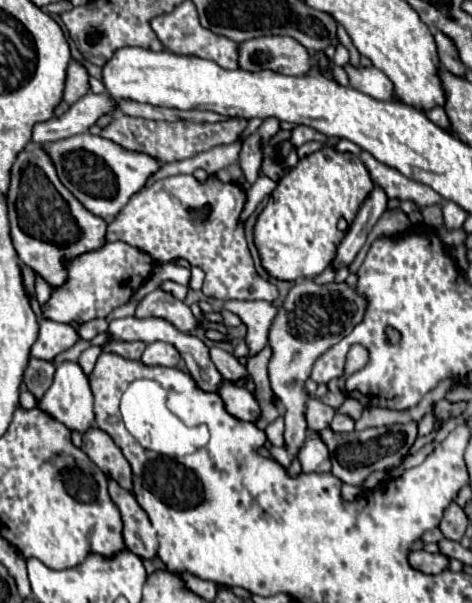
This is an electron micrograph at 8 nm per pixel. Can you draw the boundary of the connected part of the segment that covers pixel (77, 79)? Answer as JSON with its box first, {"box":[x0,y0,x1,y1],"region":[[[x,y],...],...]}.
{"box":[55,60,89,116],"region":[[[71,60],[69,68],[67,68],[67,82],[65,82],[65,94],[61,104],[55,108],[55,116],[61,116],[65,110],[69,110],[69,106],[73,106],[73,102],[77,102],[79,98],[83,98],[89,92],[89,74],[87,68],[77,62]]]}

